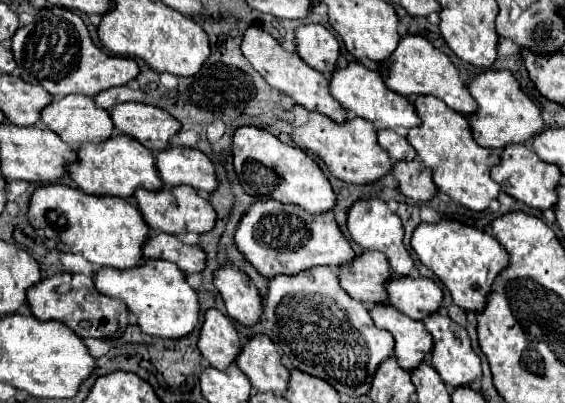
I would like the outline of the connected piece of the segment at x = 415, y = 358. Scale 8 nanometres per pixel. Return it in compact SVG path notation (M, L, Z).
M373 306L371 318L379 328L387 330L395 338L395 358L403 370L413 372L419 364L429 360L433 350L433 336L425 330L423 322L405 318L393 306Z

